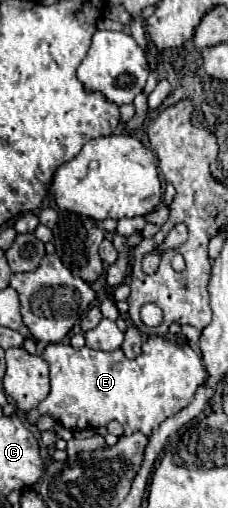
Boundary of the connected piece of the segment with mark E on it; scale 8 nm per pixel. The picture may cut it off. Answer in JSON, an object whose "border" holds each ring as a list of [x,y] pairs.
{"border":[[[151,336],[143,344],[143,352],[135,360],[125,358],[121,350],[103,352],[103,350],[93,350],[89,346],[75,350],[69,344],[49,344],[41,356],[49,364],[51,390],[33,410],[25,414],[25,420],[29,424],[37,424],[41,416],[53,416],[67,430],[101,428],[101,426],[107,426],[111,420],[117,420],[125,428],[125,434],[139,430],[145,436],[151,436],[153,430],[157,430],[165,418],[175,416],[181,408],[185,408],[193,400],[197,388],[207,378],[201,356],[195,350],[191,350],[187,344],[179,346],[177,342],[165,336]]]}

